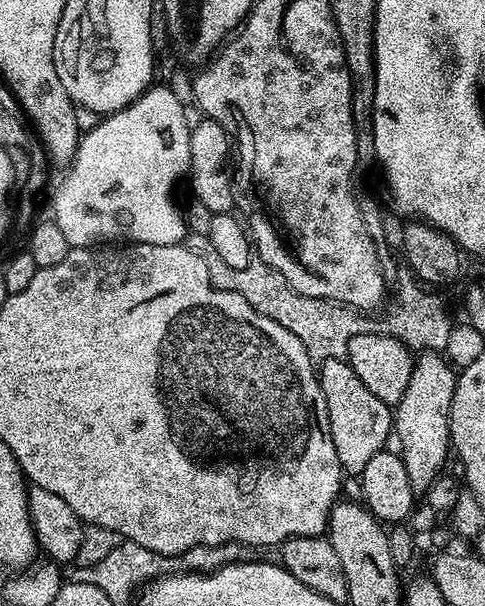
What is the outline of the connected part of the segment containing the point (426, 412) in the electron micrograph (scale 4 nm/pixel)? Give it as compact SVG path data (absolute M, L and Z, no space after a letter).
M424 351L415 358L410 375L410 387L406 387L406 395L394 406L394 437L400 440L398 446L406 463L406 475L410 479L410 487L417 495L427 494L429 487L445 472L444 460L450 457L450 403L454 399L454 387L457 374L443 361L441 354L436 351Z

